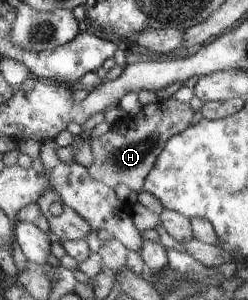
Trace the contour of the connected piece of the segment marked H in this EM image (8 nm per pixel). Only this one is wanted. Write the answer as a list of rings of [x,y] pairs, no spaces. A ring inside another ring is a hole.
[[[172,97],[144,105],[138,115],[116,122],[110,126],[107,133],[90,141],[95,157],[95,163],[87,168],[90,176],[113,189],[123,183],[139,193],[167,140],[172,135],[185,131],[193,115],[189,104]]]

